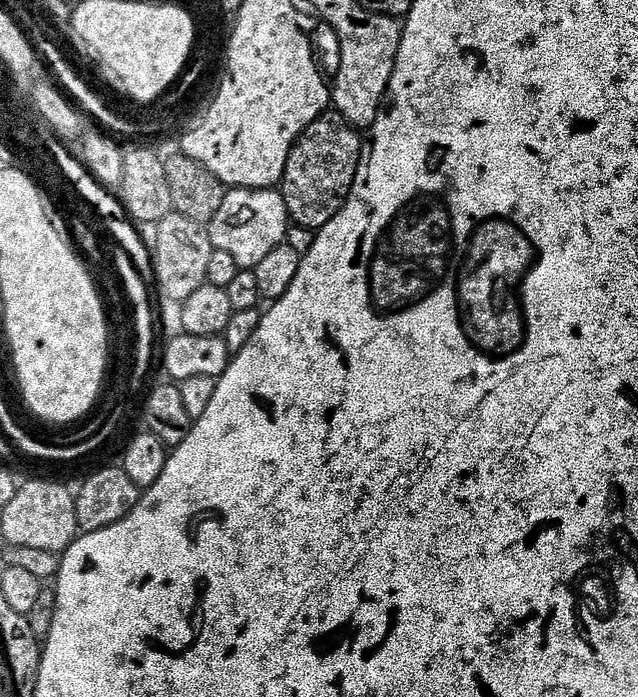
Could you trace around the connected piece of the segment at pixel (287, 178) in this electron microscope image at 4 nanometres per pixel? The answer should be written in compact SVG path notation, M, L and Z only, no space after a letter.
M339 114L319 116L293 144L278 191L284 198L288 219L300 228L319 230L337 216L348 199L362 155L361 133Z

